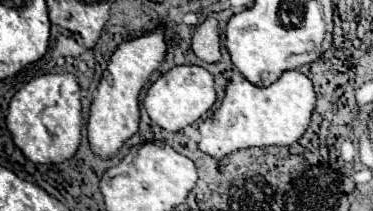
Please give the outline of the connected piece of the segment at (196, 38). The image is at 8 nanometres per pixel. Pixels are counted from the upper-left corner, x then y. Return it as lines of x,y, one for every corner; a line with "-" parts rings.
208,16
200,26
194,28
192,50
204,62
218,62
220,60
218,20
214,16

